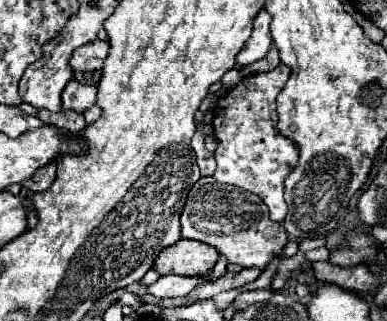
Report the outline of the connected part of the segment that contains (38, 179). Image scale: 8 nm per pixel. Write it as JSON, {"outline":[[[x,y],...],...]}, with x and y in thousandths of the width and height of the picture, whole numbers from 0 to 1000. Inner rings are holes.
{"outline":[[[134,505],[124,517],[103,523],[98,536],[88,536],[88,548],[78,561],[62,561],[57,579],[93,604],[93,598],[114,598],[119,586],[129,586],[129,573],[140,567],[140,555],[145,555],[145,511]]]}

